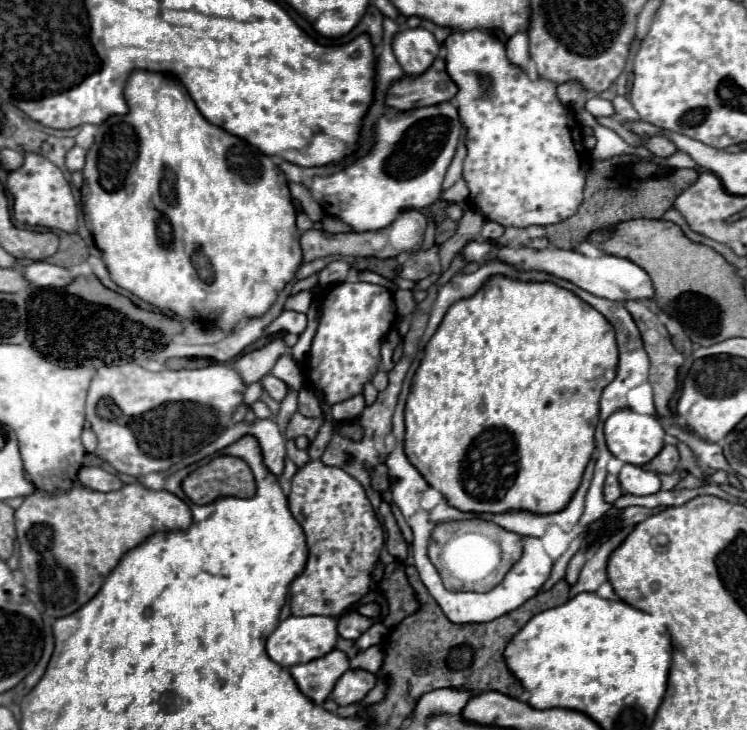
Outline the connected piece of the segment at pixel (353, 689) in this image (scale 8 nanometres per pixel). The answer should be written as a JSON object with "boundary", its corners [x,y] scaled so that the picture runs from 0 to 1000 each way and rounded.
{"boundary":[[[467,916],[465,922],[459,922],[459,927],[451,933],[443,958],[451,966],[470,966],[470,963],[481,963],[499,941],[502,941],[505,927],[494,919],[486,916]]]}

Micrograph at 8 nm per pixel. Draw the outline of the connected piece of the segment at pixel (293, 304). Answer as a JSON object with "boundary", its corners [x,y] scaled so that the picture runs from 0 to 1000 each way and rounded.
{"boundary":[[[400,399],[398,404],[390,404],[390,407],[384,410],[382,423],[392,423],[392,426],[400,426],[400,429],[411,429],[416,412],[419,412],[416,399]]]}

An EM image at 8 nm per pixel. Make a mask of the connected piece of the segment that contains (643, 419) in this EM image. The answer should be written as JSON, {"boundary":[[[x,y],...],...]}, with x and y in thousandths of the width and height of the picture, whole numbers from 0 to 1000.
{"boundary":[[[829,560],[810,577],[815,618],[845,637],[863,637],[888,615],[890,590],[877,568],[858,568],[847,560]]]}

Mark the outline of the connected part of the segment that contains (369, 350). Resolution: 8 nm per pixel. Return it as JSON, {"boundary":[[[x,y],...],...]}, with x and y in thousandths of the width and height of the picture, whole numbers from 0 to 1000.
{"boundary":[[[462,385],[438,401],[430,418],[424,459],[408,497],[408,516],[422,533],[432,536],[440,555],[456,552],[486,536],[486,527],[505,508],[505,497],[510,495],[510,467],[529,442],[529,434],[529,412],[518,393]]]}

